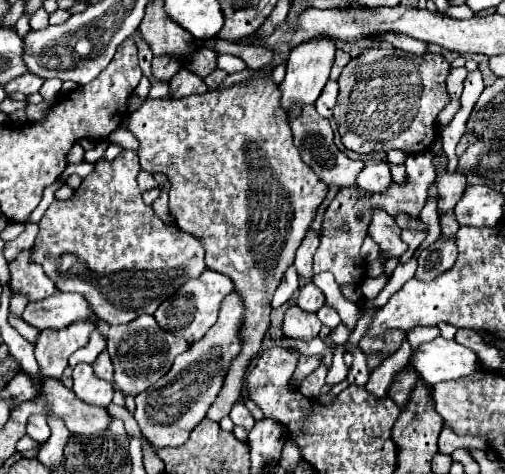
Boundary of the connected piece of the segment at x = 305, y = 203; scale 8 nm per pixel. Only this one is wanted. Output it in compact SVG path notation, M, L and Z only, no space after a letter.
M279 47L279 51L273 51L273 61L265 67L261 67L261 75L249 83L239 83L227 89L219 89L219 91L207 91L203 95L189 95L189 97L181 97L181 99L147 99L137 111L133 111L129 115L129 123L127 129L139 139L141 149L139 149L139 159L141 159L141 169L149 171L149 173L163 173L169 181L171 181L171 191L169 191L169 209L173 211L175 219L177 219L177 227L195 235L203 247L205 247L205 265L213 271L219 271L227 277L233 279L235 289L239 291L239 297L243 299L243 307L245 307L245 319L243 319L243 327L239 327L241 331L241 339L243 339L243 351L239 351L239 355L231 361L231 371L227 371L227 383L223 383L223 391L219 391L219 395L215 397L215 403L209 407L207 411L207 419L211 421L221 421L225 415L229 415L231 407L239 401L241 391L243 391L243 381L245 381L245 371L251 363L253 357L257 357L261 353L261 341L269 329L269 313L271 313L271 299L273 293L277 289L277 285L281 283L287 267L293 263L295 259L295 251L299 247L299 243L303 241L303 235L307 233L311 221L317 215L319 205L323 203L325 195L327 195L327 185L313 173L313 169L309 165L305 165L301 161L299 149L293 145L293 135L289 129L289 121L283 115L283 107L279 107L279 87L273 83L271 79L271 71L285 63L289 57L287 47Z

